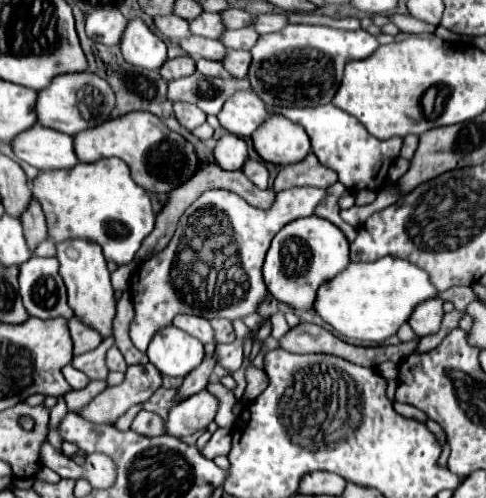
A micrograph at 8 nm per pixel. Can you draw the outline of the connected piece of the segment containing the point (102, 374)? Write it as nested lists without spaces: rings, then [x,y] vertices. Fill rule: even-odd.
[[[107,338],[101,346],[97,346],[91,352],[85,352],[77,358],[73,358],[73,368],[85,372],[89,376],[89,380],[107,380],[109,368],[105,366],[105,354],[107,350],[113,346],[113,338]]]

